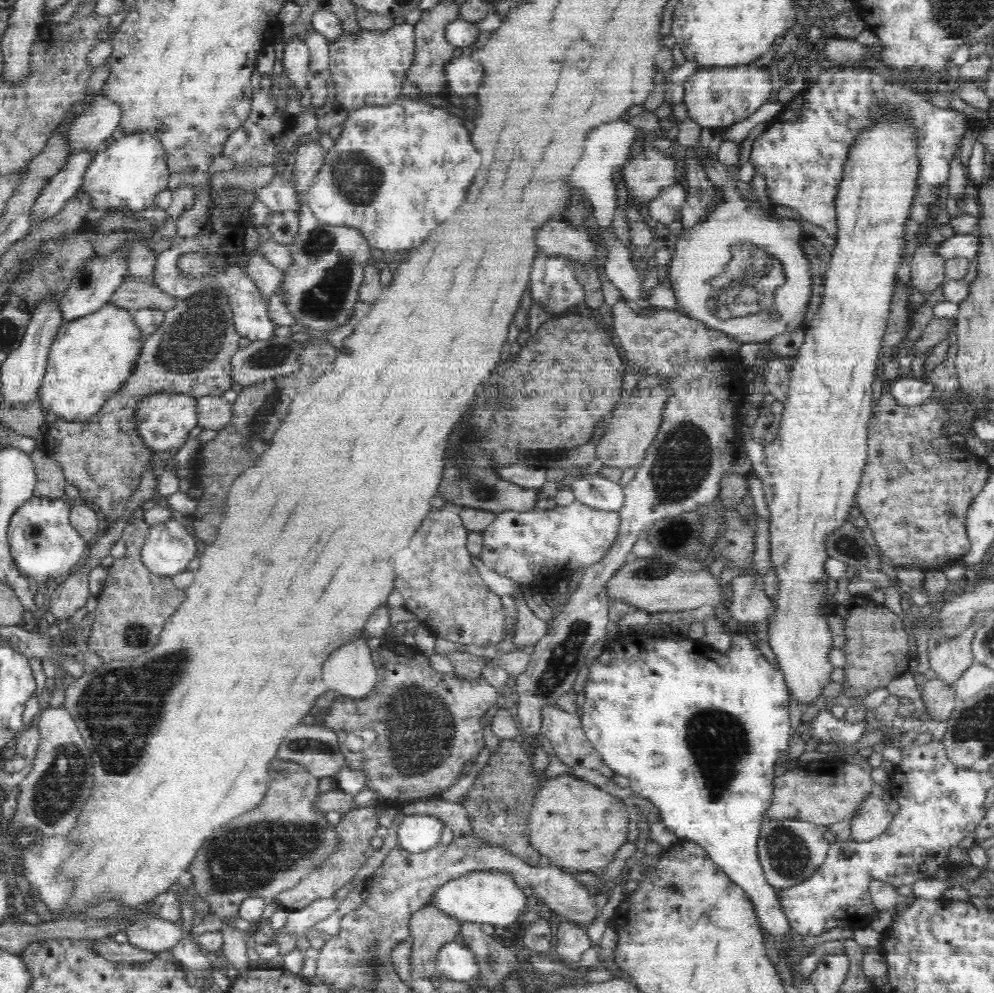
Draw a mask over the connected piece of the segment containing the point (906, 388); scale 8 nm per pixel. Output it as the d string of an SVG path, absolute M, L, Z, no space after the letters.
M899 376L889 391L900 406L913 407L928 400L935 386L916 376Z

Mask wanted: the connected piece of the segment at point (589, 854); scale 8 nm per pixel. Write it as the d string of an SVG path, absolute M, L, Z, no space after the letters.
M568 774L543 784L525 822L530 846L539 850L547 863L569 872L596 872L610 864L615 852L628 841L630 818L614 796Z

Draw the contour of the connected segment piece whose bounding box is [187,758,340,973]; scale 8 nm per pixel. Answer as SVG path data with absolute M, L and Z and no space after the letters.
M274 758L269 762L268 770L271 774L284 770L285 774L268 786L264 800L252 810L228 822L224 828L218 828L187 868L191 888L208 902L208 913L223 920L224 926L219 931L223 935L223 953L240 973L249 968L246 950L251 945L245 933L232 921L239 916L241 902L255 896L269 901L279 892L294 888L307 874L320 867L340 843L324 812L314 807L315 801L322 796L318 792L320 780L296 761Z

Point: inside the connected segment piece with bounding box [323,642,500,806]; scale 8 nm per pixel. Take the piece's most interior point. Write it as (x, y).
(428, 724)

